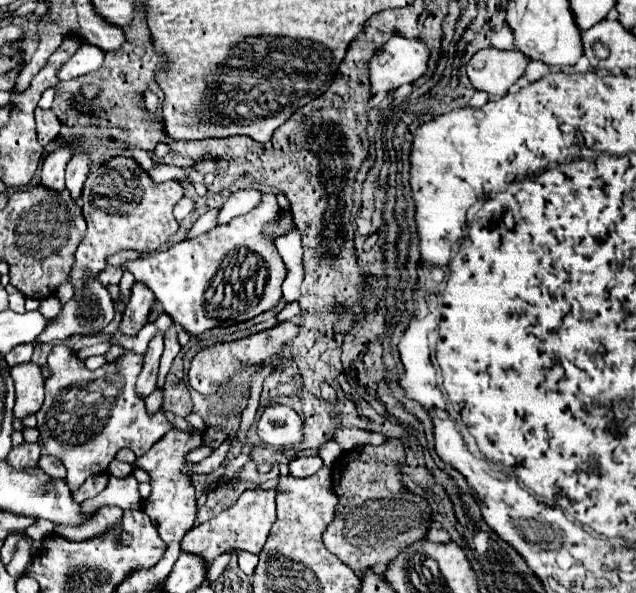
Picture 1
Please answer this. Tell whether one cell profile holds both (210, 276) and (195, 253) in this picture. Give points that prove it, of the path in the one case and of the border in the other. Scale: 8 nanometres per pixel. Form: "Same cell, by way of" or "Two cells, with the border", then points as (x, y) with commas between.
Same cell, by way of (204, 264)

